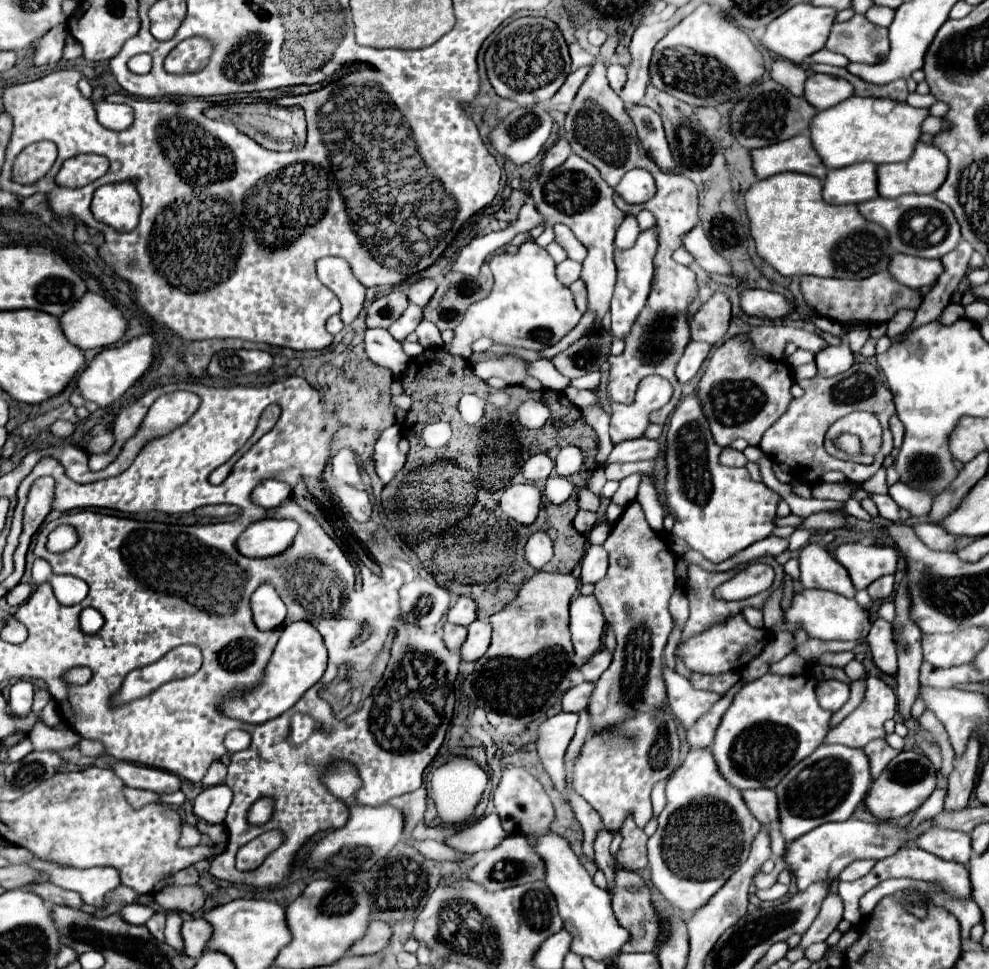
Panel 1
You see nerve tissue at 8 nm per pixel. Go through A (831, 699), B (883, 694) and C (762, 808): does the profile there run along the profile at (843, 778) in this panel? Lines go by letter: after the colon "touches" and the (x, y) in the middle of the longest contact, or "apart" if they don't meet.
A: apart
B: touches (844, 745)
C: touches (777, 806)

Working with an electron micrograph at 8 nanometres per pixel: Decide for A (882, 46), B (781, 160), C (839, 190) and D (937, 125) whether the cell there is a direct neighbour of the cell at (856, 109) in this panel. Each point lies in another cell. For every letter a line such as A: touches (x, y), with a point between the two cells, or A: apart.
A: apart
B: touches (815, 150)
C: touches (854, 163)
D: touches (923, 122)

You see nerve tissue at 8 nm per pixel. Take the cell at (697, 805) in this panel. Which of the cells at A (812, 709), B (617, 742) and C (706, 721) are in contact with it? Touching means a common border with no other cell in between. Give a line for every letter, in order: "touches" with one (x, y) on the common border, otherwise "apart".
A: touches (721, 772)
B: touches (676, 769)
C: touches (699, 747)

